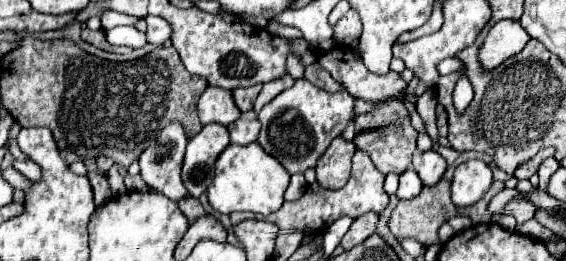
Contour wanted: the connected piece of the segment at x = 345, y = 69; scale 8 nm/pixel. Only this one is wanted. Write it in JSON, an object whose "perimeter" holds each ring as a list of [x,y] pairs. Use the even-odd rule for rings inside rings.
{"perimeter":[[[333,48],[325,54],[317,54],[317,62],[343,86],[347,86],[347,92],[355,98],[379,102],[385,98],[399,97],[416,105],[417,99],[410,97],[405,91],[407,82],[401,78],[401,74],[389,72],[385,76],[379,76],[369,72],[355,50]]]}

